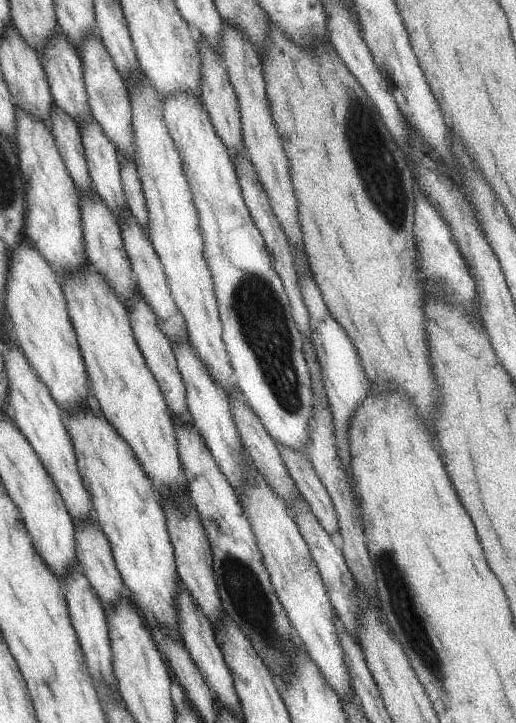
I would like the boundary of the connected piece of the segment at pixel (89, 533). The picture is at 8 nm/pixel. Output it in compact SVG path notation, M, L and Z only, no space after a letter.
M93 519L75 526L78 565L108 612L117 603L124 586L110 543Z

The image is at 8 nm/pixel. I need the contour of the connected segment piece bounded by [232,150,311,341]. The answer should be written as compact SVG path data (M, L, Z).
M245 150L236 153L232 158L232 162L235 166L245 205L248 207L252 220L264 239L266 250L270 253L272 264L274 265L274 270L276 270L278 276L282 279L283 287L285 288L291 306L292 318L296 321L298 330L303 334L304 340L308 339L311 341L309 316L301 295L299 276L293 260L292 246L289 244L286 233L282 230L278 217L272 210L266 191L263 190L262 185L259 183L258 177L255 174L254 165L250 162Z

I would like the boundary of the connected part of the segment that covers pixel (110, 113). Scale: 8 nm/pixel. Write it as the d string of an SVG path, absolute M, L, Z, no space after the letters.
M90 35L82 44L79 54L84 72L84 86L88 96L89 114L102 127L104 134L112 141L122 159L135 163L135 146L133 143L133 128L129 88L123 76L115 67L104 43L97 35Z

